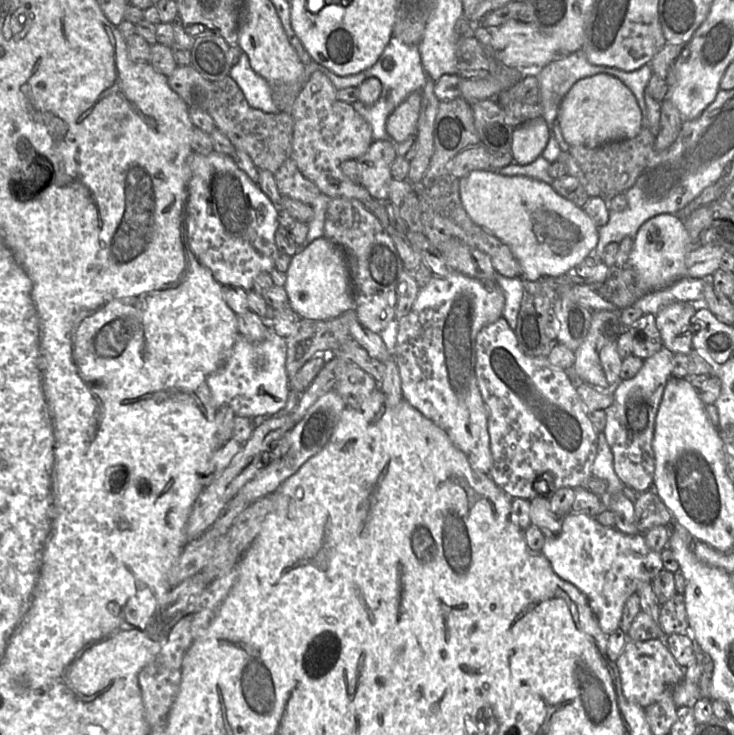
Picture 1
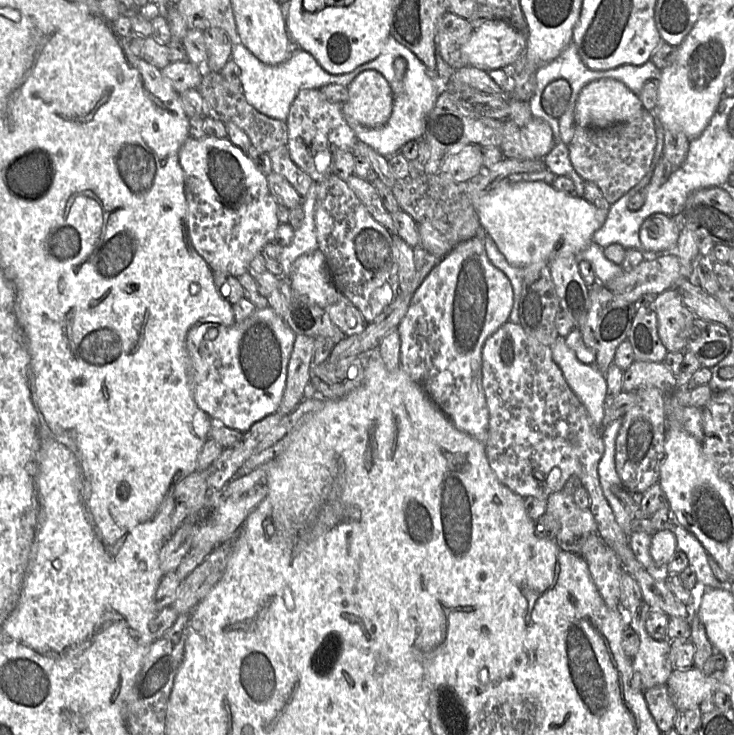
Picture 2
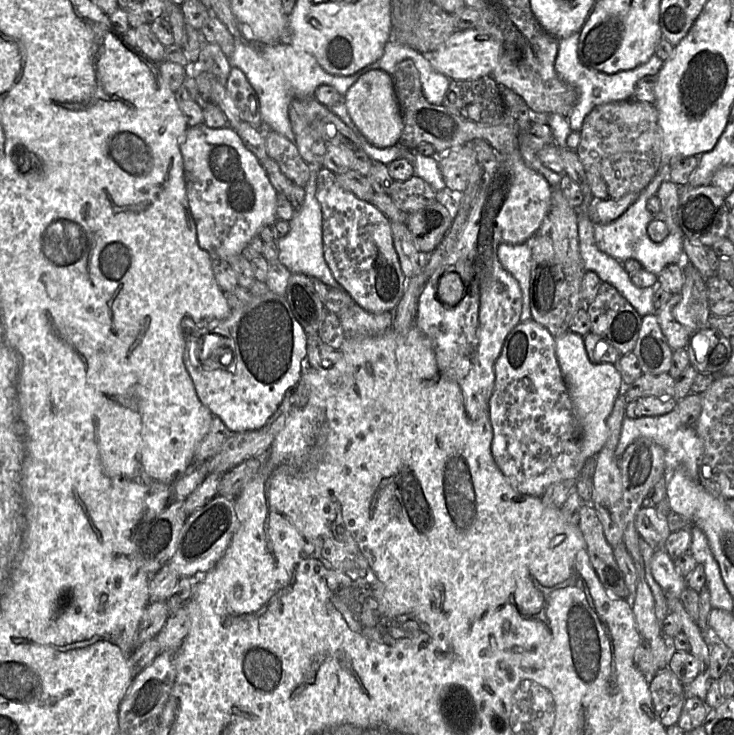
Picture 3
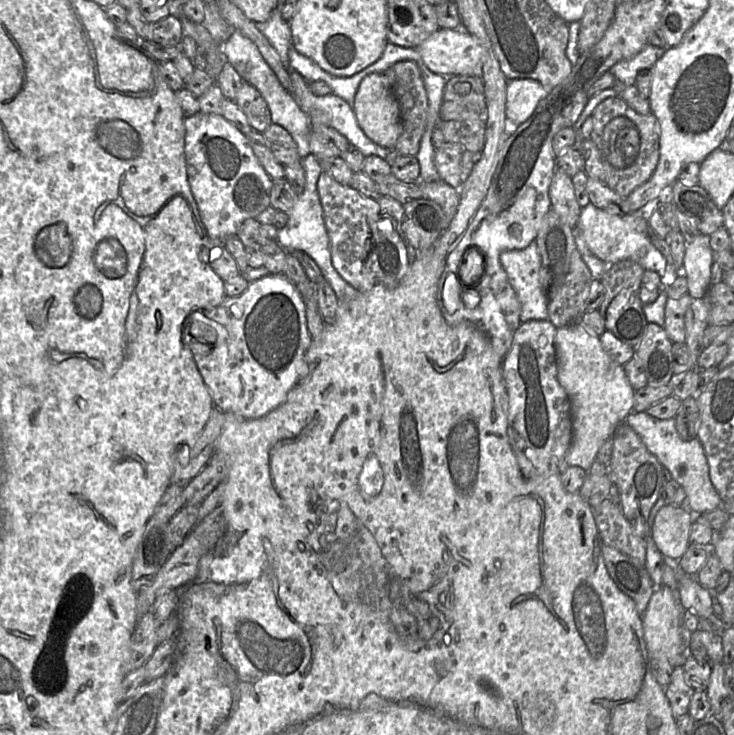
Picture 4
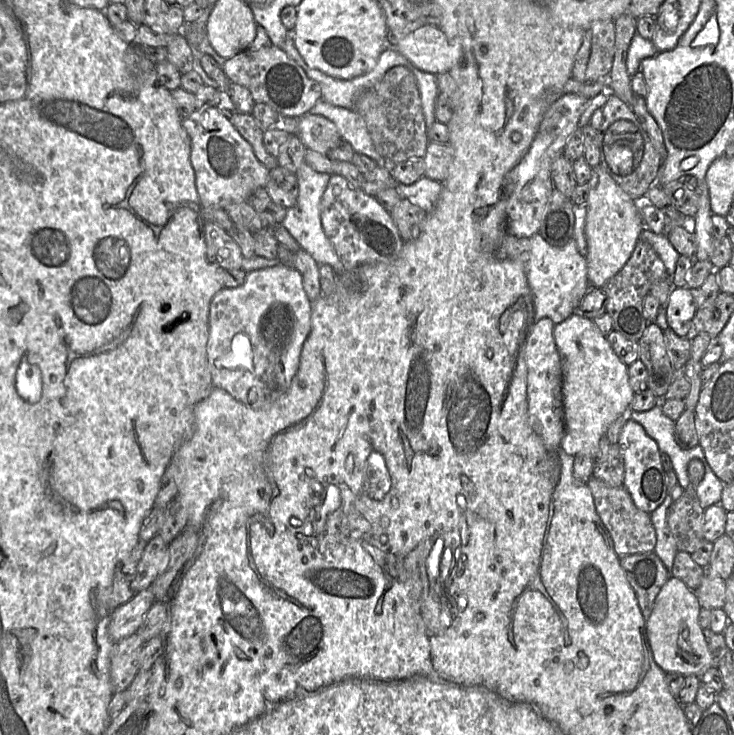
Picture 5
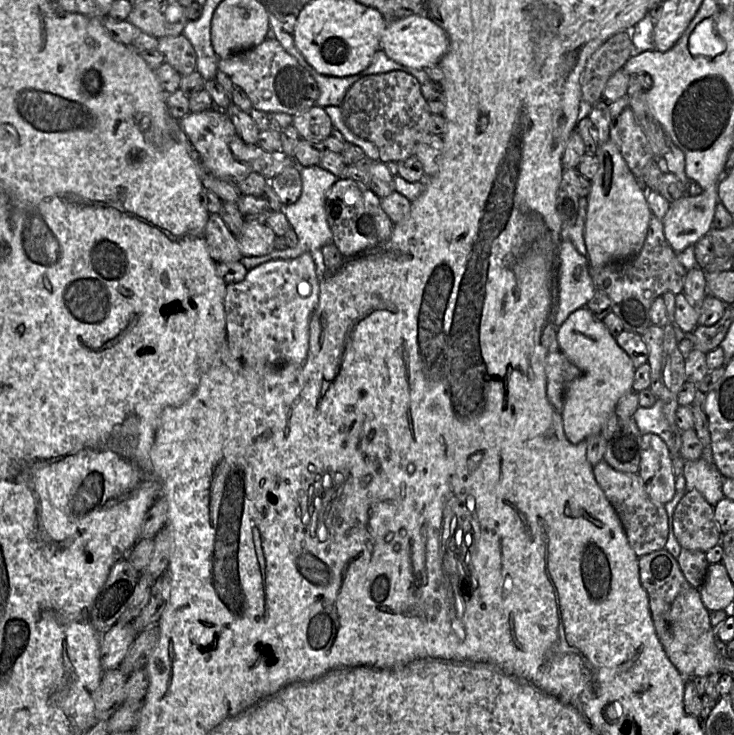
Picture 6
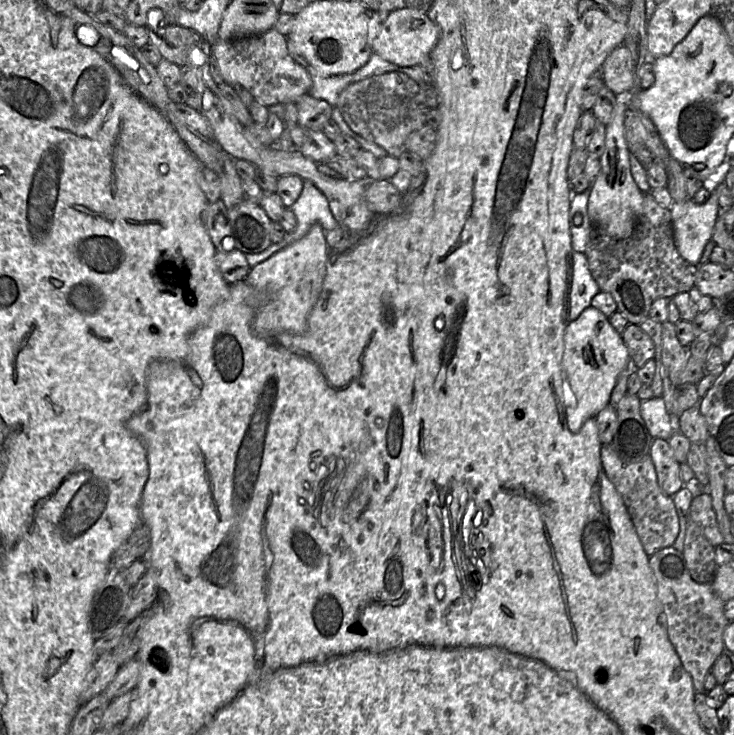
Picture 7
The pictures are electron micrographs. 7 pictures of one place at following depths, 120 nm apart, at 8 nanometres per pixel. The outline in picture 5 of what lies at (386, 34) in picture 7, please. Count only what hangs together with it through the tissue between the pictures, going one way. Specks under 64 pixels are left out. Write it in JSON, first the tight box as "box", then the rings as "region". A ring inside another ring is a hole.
{"box":[395,24,463,75],"region":[[[424,24],[409,33],[395,48],[415,67],[435,75],[448,72],[463,57],[459,44],[432,24]]]}

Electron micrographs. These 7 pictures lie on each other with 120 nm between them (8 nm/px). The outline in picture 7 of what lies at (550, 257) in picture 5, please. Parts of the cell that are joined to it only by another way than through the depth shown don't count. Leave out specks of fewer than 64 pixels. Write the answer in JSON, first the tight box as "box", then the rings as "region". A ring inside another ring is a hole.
{"box":[569,251,600,322],"region":[[[573,251],[572,281],[569,293],[569,322],[576,320],[586,308],[591,306],[593,297],[600,291],[589,269],[586,254]]]}

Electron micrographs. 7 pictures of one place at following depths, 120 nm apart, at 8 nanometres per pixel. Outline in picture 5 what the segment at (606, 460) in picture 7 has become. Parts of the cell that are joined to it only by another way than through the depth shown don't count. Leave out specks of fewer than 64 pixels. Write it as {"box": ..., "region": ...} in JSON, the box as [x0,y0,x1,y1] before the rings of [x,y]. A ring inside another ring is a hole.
{"box":[587,475,656,558],"region":[[[591,475],[587,482],[596,512],[609,533],[616,554],[621,558],[633,554],[651,553],[656,545],[656,531],[650,513],[634,504],[629,492],[622,486],[610,487]]]}

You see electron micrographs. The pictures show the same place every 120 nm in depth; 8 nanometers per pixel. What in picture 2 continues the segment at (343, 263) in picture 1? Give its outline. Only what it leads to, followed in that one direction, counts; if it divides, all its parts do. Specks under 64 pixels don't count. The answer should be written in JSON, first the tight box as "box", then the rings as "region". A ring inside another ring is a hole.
{"box":[288,248,340,309],"region":[[[319,248],[296,259],[288,281],[293,291],[306,295],[324,309],[335,303],[340,295]]]}

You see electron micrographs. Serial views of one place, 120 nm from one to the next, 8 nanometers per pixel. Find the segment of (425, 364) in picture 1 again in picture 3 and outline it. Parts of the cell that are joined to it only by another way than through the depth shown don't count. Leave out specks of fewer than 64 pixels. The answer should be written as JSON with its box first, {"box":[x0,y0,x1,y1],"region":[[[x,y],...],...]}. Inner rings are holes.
{"box":[414,149,553,420],"region":[[[514,149],[508,155],[498,155],[498,158],[494,164],[483,165],[484,169],[484,179],[481,182],[480,192],[478,193],[475,201],[473,202],[473,207],[469,213],[469,217],[464,226],[464,229],[450,255],[444,260],[442,265],[435,271],[432,277],[426,283],[418,301],[417,312],[415,316],[414,326],[417,327],[432,343],[433,349],[436,356],[436,361],[440,372],[447,378],[456,382],[462,392],[463,404],[465,407],[465,412],[471,420],[480,420],[489,418],[489,407],[490,399],[493,393],[494,388],[494,364],[499,357],[501,350],[503,348],[504,342],[511,330],[520,323],[520,316],[522,311],[522,294],[518,282],[513,278],[513,276],[507,272],[504,267],[501,265],[497,249],[501,243],[508,243],[511,245],[520,245],[526,243],[532,236],[534,236],[541,226],[543,225],[544,220],[548,216],[551,207],[551,195],[553,188],[550,186],[546,178],[538,173],[537,171],[529,168],[521,154],[519,149]],[[448,273],[457,273],[460,275],[461,280],[465,285],[465,294],[458,304],[455,306],[449,307],[444,305],[438,298],[437,289],[440,283],[440,280],[446,276]]]}

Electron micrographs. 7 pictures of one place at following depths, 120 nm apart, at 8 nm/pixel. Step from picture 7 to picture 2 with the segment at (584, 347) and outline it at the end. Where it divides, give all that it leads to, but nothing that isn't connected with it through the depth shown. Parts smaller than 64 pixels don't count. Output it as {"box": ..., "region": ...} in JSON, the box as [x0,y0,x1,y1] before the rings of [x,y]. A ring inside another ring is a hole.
{"box":[551,338,607,432],"region":[[[558,338],[551,349],[553,360],[561,369],[568,386],[586,408],[595,429],[601,432],[607,393],[606,373],[594,365],[579,361],[564,338]]]}

